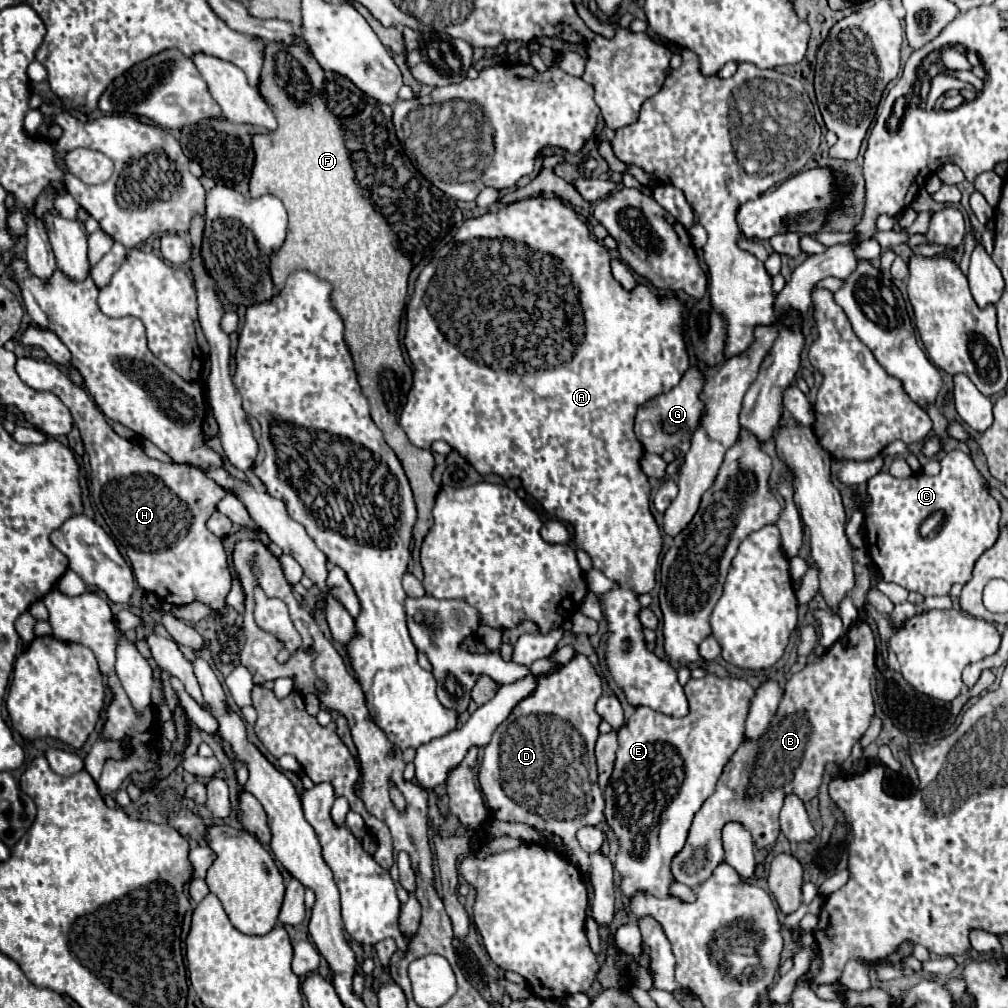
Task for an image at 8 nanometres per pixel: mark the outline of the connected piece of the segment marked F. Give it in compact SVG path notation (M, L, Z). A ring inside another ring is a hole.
M294 38L292 44L268 42L264 48L258 90L272 104L278 128L268 134L254 134L252 138L254 166L250 196L272 194L282 200L288 212L286 240L270 256L274 284L284 284L296 268L308 270L332 284L330 300L344 322L344 340L352 354L362 392L370 402L372 420L396 452L410 480L418 508L412 534L414 540L422 540L432 524L432 506L438 494L438 486L432 480L434 456L430 450L410 444L406 432L398 426L398 416L412 384L412 370L406 366L398 346L398 320L406 304L412 260L398 250L398 234L376 212L366 190L358 184L344 132L322 96L326 72L308 52L300 38Z

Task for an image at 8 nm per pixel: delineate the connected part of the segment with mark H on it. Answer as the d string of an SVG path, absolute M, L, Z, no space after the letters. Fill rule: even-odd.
M20 356L16 360L16 372L30 388L54 392L72 412L90 456L94 504L106 520L114 540L124 548L138 586L172 606L200 600L210 608L220 610L220 616L224 616L226 608L220 606L230 590L232 574L222 538L212 534L206 528L206 522L218 502L226 496L226 490L194 466L152 460L138 442L120 438L86 390L74 386L58 366Z

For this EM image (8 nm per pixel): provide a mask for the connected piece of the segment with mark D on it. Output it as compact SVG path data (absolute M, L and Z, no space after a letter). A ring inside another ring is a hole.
M584 654L574 656L554 674L540 676L538 692L522 700L522 704L518 704L518 708L514 708L514 712L496 728L492 740L482 752L482 762L478 768L480 790L492 816L502 822L522 822L538 828L540 832L560 836L570 852L570 862L584 874L590 872L590 860L574 840L574 832L582 826L596 826L604 822L604 796L598 788L598 772L594 760L594 742L600 734L598 724L602 722L594 706L600 696L602 678Z

